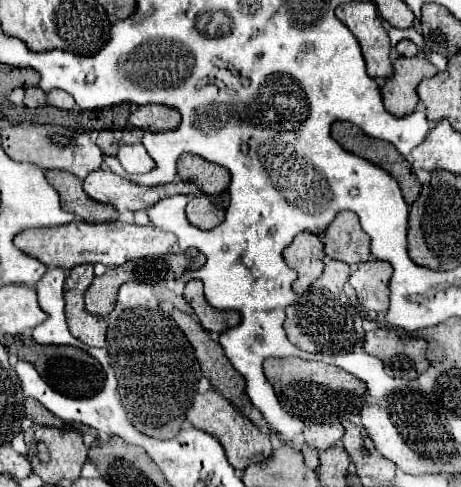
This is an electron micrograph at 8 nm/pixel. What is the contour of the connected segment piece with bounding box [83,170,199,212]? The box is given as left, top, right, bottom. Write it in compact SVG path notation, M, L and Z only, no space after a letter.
M95 170L83 180L83 190L97 202L111 204L121 210L145 210L165 196L185 194L197 196L199 188L193 182L169 182L165 186L137 186L111 170Z

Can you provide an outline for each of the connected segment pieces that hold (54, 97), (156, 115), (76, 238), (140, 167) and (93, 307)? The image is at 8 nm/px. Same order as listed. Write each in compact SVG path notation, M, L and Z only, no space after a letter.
M51 90L51 92L47 92L47 104L55 106L55 108L63 108L63 110L73 110L75 108L73 96L69 96L63 90Z
M145 104L131 110L129 124L149 132L163 132L177 128L181 124L181 114L173 108L165 108L159 104Z
M69 222L65 226L51 226L51 228L29 228L21 230L19 236L15 236L13 244L43 262L47 268L59 266L59 268L73 268L79 264L105 264L105 266L121 266L127 260L139 260L145 256L165 254L169 252L169 246L175 244L175 236L171 232L163 232L155 226L137 226L137 224L123 224L121 222L105 222L105 224L87 224L87 222Z
M121 144L117 158L129 174L143 174L153 168L153 160L145 152L143 144Z
M127 262L121 268L107 270L103 276L95 276L91 286L89 286L89 290L85 292L85 308L91 314L107 316L115 306L117 290L121 288L121 284L137 278L135 270L137 270L137 264Z

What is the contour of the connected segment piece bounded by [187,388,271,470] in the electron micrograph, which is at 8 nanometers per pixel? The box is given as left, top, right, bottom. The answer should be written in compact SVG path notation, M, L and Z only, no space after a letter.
M211 388L209 392L205 392L205 394L197 394L197 396L195 396L191 408L187 410L187 420L189 420L195 428L199 428L199 430L203 430L203 432L209 432L211 436L215 436L215 438L221 442L221 446L223 446L225 452L227 452L227 460L229 460L229 464L231 464L233 468L243 470L243 468L247 468L249 464L259 462L261 458L265 458L265 456L271 454L269 436L263 434L253 422L247 422L247 418L245 418L223 394L219 394L219 392L213 390L213 388Z

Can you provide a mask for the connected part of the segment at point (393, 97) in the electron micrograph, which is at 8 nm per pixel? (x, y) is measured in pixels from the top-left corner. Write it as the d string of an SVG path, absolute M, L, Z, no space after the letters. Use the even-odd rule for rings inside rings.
M421 54L413 58L399 56L393 62L393 76L385 80L381 88L385 110L393 116L405 116L415 110L419 96L415 92L417 84L423 80L423 76L435 76L437 68Z

